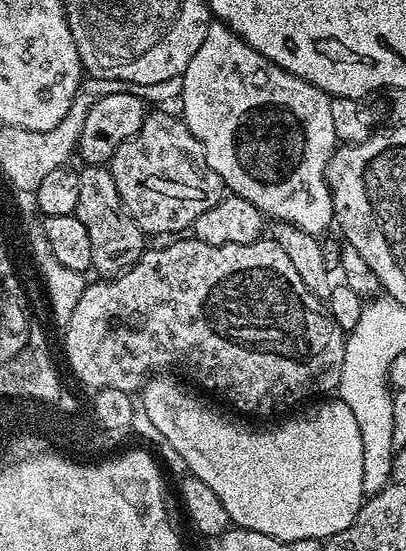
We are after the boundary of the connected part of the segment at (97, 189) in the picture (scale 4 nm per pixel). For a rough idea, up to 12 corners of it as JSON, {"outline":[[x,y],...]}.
{"outline":[[108,165],[79,170],[79,224],[92,269],[116,276],[141,259],[147,235]]}

